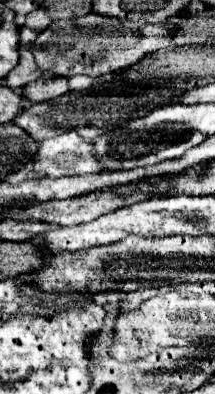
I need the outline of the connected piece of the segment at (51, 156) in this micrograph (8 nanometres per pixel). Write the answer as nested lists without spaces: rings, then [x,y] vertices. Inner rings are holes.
[[[67,132],[41,142],[35,156],[35,170],[49,178],[81,176],[101,172],[101,164],[93,154],[93,146],[85,144],[77,132]]]

